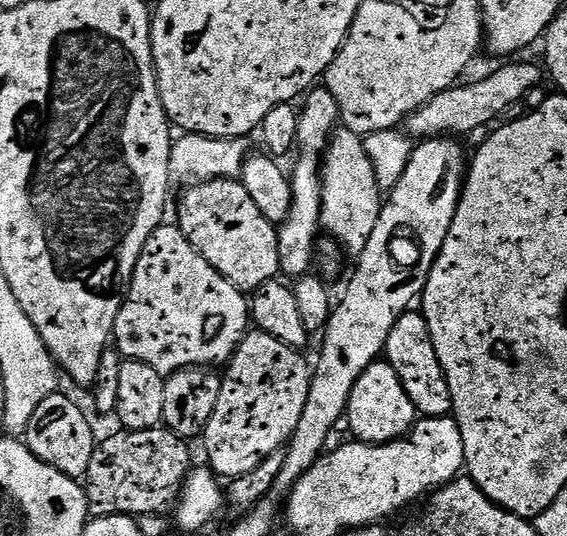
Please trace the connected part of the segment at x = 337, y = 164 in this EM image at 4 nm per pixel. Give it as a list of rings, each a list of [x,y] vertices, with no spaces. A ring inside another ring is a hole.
[[[338,130],[331,135],[325,157],[322,162],[322,218],[323,221],[338,224],[342,232],[350,235],[354,243],[353,251],[360,253],[368,242],[372,230],[382,213],[384,192],[379,187],[377,174],[373,169],[363,137],[357,131],[342,132]]]

